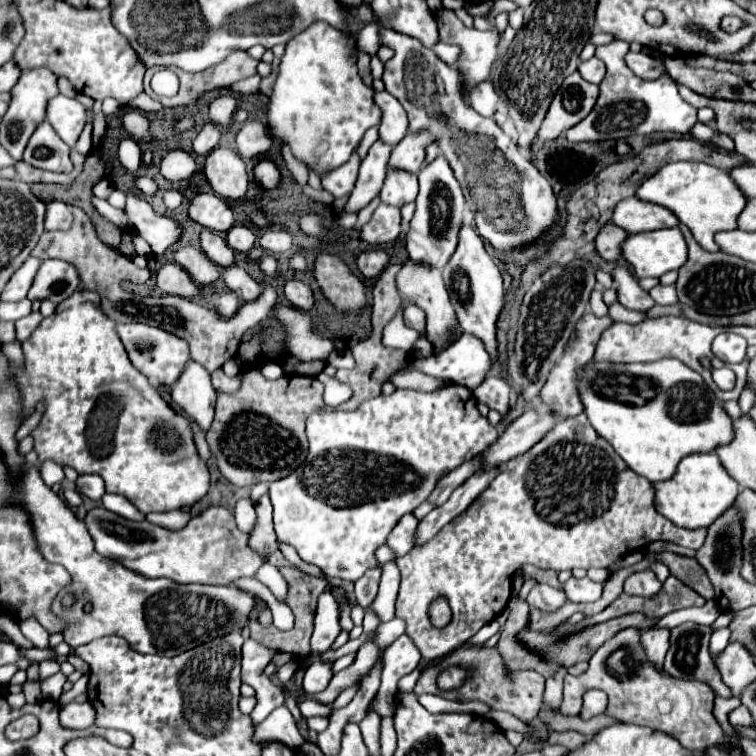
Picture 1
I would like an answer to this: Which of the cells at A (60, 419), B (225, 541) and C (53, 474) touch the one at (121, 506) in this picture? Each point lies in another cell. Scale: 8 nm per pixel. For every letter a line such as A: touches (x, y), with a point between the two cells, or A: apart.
A: touches (128, 500)
B: touches (121, 515)
C: apart

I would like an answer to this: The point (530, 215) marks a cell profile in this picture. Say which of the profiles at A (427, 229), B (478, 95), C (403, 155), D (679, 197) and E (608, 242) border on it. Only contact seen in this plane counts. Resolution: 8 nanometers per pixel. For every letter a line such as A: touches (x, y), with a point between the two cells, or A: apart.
A: touches (452, 171)
B: touches (475, 110)
C: touches (422, 130)
D: apart
E: apart

